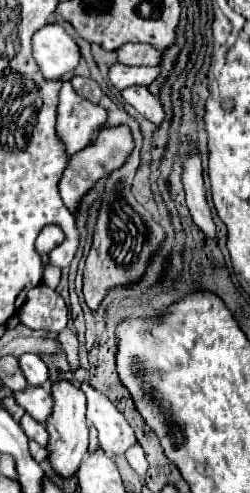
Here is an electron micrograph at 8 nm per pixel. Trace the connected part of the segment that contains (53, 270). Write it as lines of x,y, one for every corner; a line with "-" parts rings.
48,258
42,259
42,261
45,265
45,279
43,279
43,283
45,283
47,287
55,289
55,287
57,287
57,283
59,283
59,277
61,277
61,269
57,269
57,267
49,265

